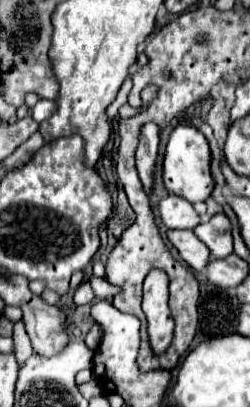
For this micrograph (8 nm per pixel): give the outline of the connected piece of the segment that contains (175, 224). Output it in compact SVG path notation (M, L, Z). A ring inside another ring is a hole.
M168 195L160 201L160 217L168 229L194 229L200 223L194 205L178 195Z

